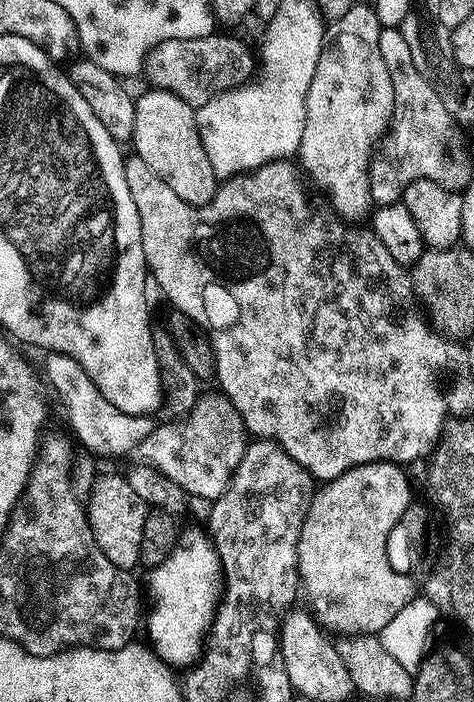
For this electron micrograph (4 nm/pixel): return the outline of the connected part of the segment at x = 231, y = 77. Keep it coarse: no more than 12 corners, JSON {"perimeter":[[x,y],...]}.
{"perimeter":[[263,32],[162,43],[146,62],[153,89],[192,108],[265,79],[248,68]]}

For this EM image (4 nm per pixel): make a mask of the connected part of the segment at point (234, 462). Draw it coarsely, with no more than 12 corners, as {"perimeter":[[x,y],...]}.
{"perimeter":[[206,395],[179,425],[137,445],[189,497],[217,500],[250,443],[228,397]]}

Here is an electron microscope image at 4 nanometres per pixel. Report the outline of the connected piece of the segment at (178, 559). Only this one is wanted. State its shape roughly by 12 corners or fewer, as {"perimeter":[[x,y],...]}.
{"perimeter":[[207,539],[151,569],[151,649],[167,665],[201,647],[218,604]]}

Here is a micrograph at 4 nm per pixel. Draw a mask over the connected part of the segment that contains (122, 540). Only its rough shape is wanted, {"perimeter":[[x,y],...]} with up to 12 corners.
{"perimeter":[[100,474],[86,511],[102,554],[140,564],[150,505],[123,475]]}

